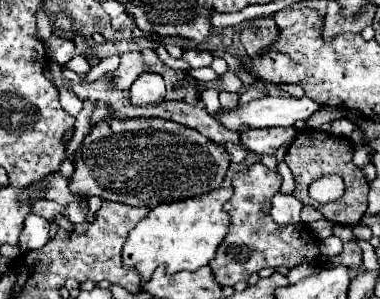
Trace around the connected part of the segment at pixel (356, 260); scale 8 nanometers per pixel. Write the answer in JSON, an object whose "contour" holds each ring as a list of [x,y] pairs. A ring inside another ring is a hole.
{"contour":[[[354,240],[346,242],[346,244],[344,244],[344,252],[342,252],[340,256],[332,258],[330,264],[334,264],[334,266],[336,266],[336,264],[344,264],[344,266],[348,266],[350,270],[358,270],[358,268],[362,266],[362,252],[360,252],[358,244],[356,244]]]}

